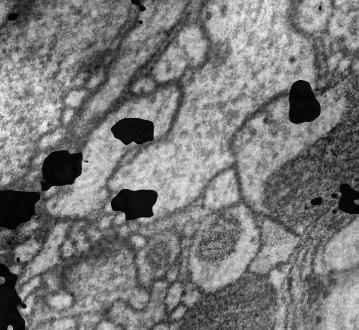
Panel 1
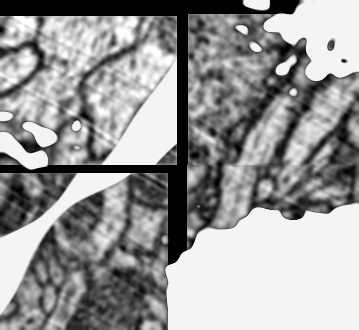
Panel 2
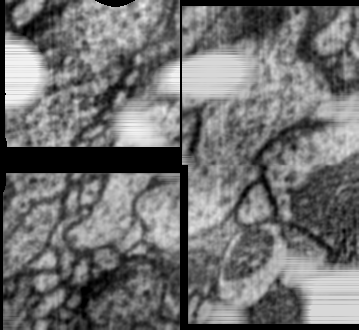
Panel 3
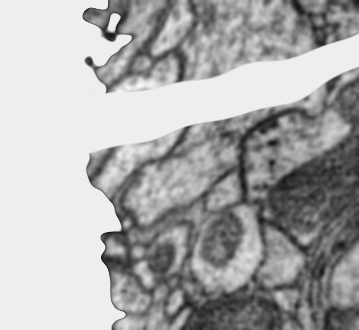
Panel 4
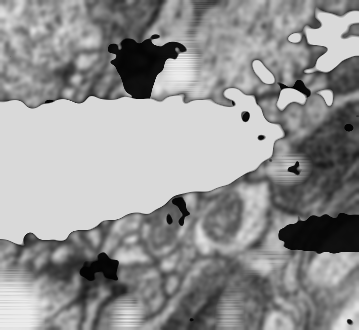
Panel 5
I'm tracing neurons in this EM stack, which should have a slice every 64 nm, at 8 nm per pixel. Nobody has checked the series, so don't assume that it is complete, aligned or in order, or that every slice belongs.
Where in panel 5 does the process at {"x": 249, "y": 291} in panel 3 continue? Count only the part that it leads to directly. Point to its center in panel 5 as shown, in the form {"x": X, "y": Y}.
{"x": 231, "y": 223}

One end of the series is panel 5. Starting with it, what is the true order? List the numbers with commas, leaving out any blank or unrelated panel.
5, 2, 4, 1, 3

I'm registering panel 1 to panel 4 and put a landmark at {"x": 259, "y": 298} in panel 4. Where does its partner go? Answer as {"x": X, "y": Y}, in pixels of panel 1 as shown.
{"x": 254, "y": 279}

